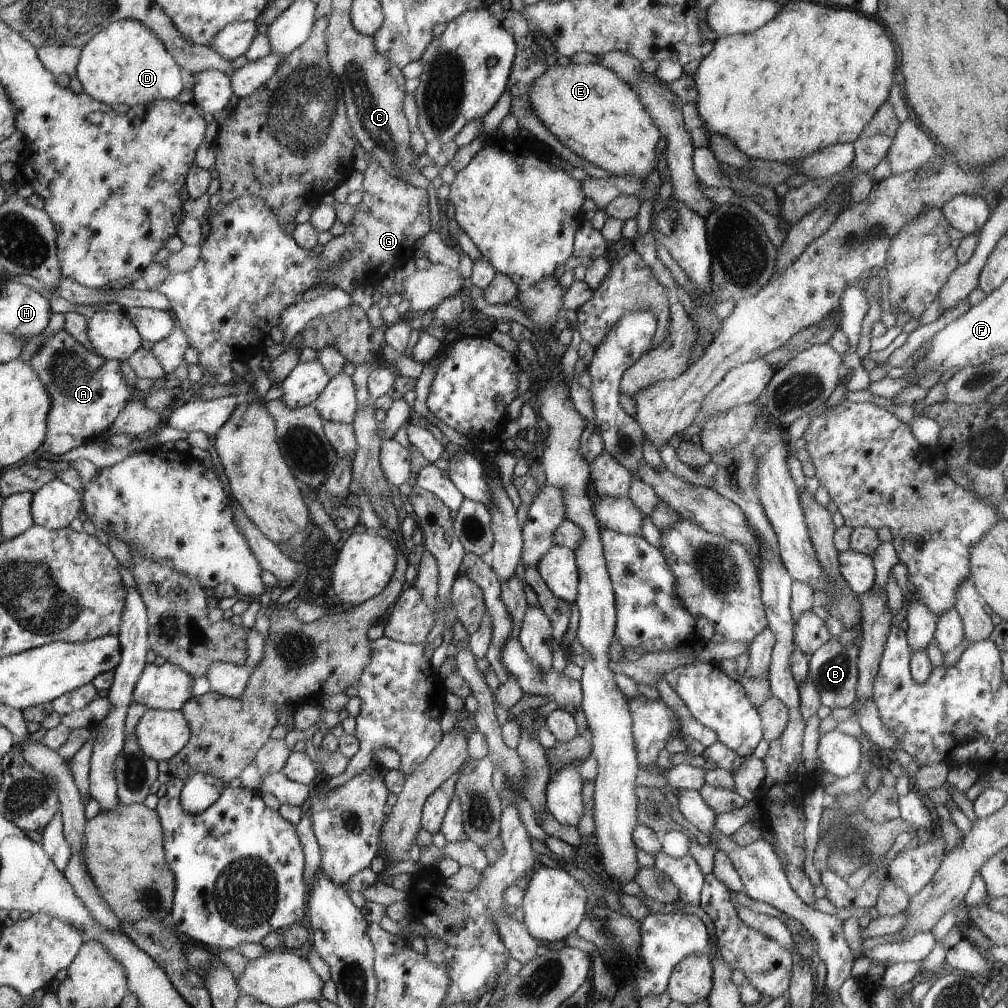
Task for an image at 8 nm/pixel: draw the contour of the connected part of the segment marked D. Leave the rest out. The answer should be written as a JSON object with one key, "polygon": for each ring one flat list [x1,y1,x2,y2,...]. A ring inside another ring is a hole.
{"polygon":[[132,19,113,22,80,51,76,78,83,92,102,103,138,107,153,100,174,100,184,88,180,65,165,44,145,24]]}

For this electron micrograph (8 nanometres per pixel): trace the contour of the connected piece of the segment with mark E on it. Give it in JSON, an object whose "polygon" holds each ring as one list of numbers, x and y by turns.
{"polygon":[[551,61,544,74,532,83,528,98,542,124,564,146,595,167,606,169,612,175,633,176,644,180,656,169,654,160,656,160,656,144,661,138,660,131,654,126,637,92,602,64,571,62,567,66,561,66]]}

